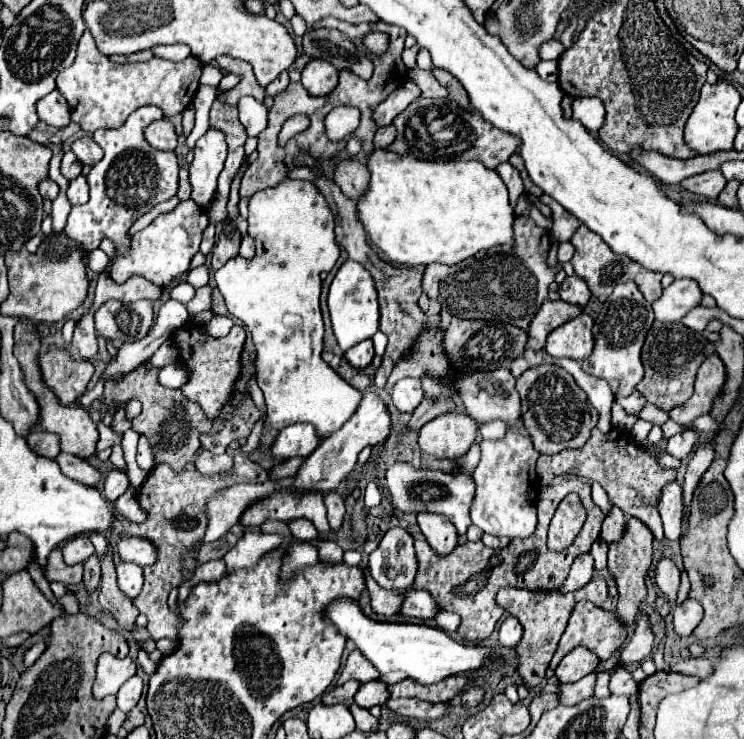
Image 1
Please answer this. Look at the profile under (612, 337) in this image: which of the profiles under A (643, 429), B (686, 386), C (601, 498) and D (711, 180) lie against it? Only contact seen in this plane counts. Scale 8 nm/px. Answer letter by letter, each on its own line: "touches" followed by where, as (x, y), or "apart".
A: apart
B: touches (640, 354)
C: apart
D: apart

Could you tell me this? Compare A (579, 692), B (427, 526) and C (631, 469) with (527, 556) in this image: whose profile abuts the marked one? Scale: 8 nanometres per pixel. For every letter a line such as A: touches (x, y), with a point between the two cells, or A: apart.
A: apart
B: touches (436, 551)
C: touches (581, 478)

